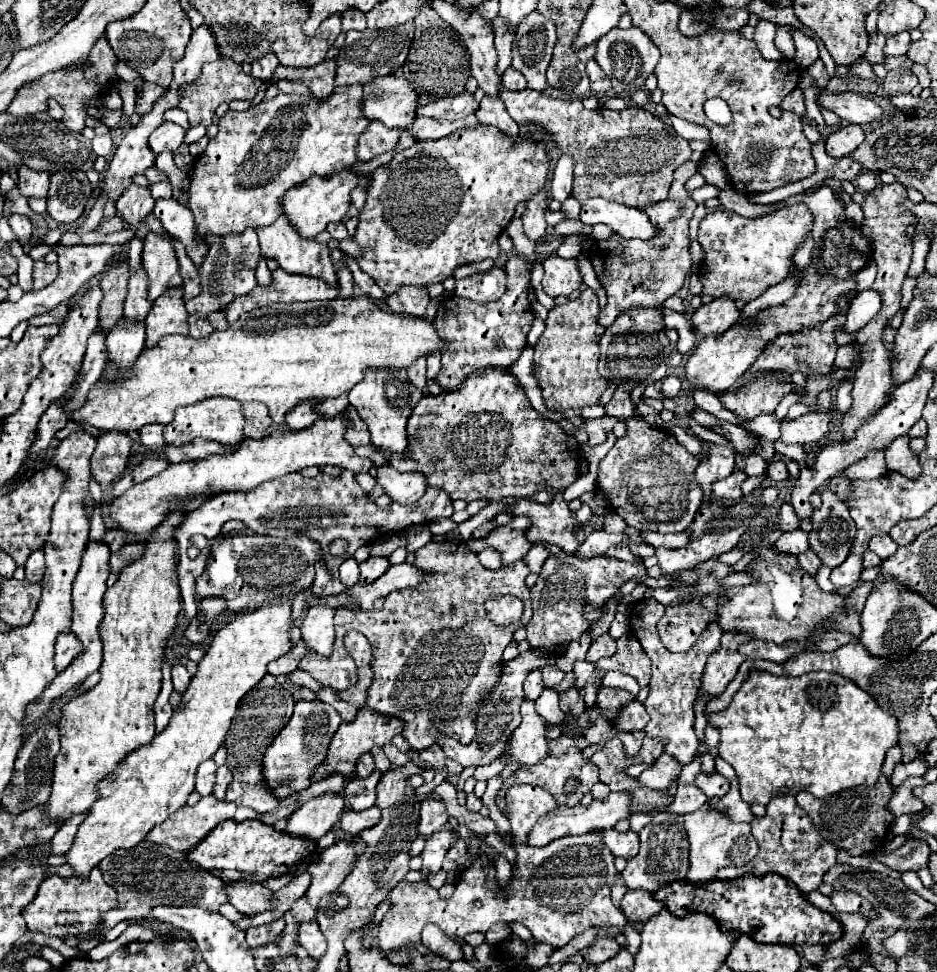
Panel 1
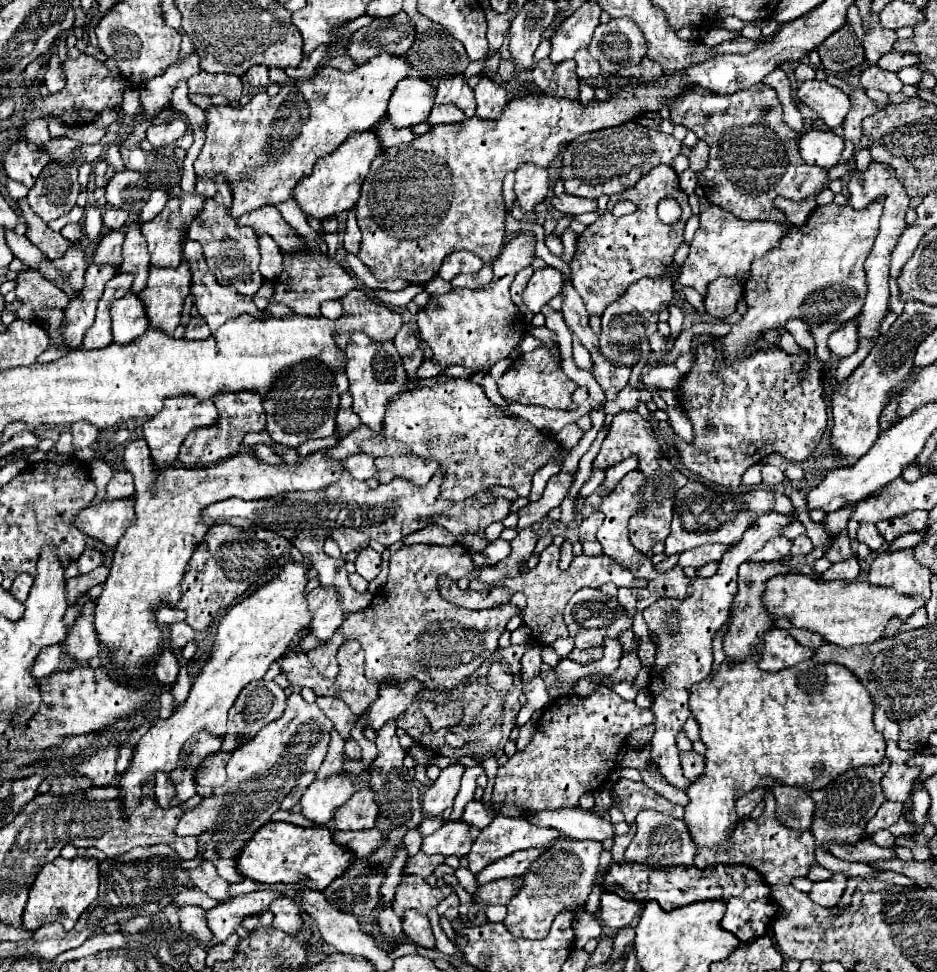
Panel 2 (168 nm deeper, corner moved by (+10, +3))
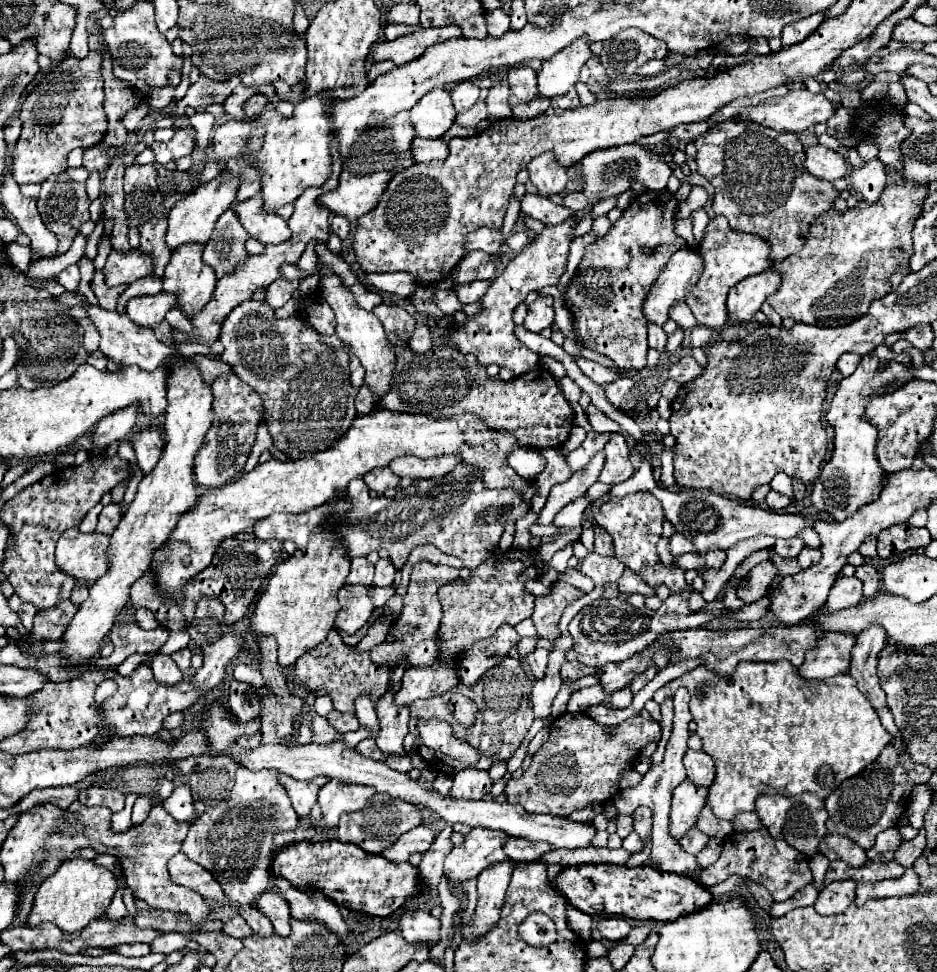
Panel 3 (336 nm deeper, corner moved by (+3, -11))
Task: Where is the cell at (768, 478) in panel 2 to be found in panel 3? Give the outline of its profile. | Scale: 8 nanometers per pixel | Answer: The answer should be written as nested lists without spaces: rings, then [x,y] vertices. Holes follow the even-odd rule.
[[[770,491],[768,497],[766,497],[766,505],[768,505],[770,509],[780,511],[780,509],[784,509],[784,507],[790,505],[790,497],[786,497],[786,495],[778,493],[778,491]]]

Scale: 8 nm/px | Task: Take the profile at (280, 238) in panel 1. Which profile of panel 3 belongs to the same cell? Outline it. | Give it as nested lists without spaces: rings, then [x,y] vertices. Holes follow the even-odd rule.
[[[254,195],[252,199],[238,203],[236,213],[240,217],[242,227],[248,231],[248,235],[264,245],[282,243],[290,239],[288,225],[280,215],[260,211],[260,195]]]

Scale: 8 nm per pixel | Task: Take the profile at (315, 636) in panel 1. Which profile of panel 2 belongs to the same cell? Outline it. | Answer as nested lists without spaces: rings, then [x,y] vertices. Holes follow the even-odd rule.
[[[317,587],[307,595],[307,603],[313,613],[311,633],[321,641],[331,639],[345,617],[345,611],[339,603],[339,593],[331,587]]]

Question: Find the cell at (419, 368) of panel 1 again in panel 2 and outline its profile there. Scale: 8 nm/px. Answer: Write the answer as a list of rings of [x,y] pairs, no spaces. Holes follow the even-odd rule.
[[[405,323],[405,325],[399,329],[399,333],[395,335],[393,343],[395,343],[395,349],[399,351],[401,357],[413,355],[415,349],[419,347],[419,337],[417,337],[415,327],[413,327],[411,323]]]

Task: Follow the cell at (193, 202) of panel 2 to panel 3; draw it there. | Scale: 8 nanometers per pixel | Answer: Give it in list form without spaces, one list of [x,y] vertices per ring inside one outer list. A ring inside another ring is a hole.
[[[218,175],[214,177],[212,181],[196,187],[188,197],[184,197],[182,201],[178,201],[172,209],[170,209],[170,215],[168,215],[168,231],[166,231],[166,245],[170,251],[178,249],[180,245],[186,245],[186,243],[198,243],[198,245],[204,245],[208,243],[212,231],[214,231],[214,225],[218,221],[218,217],[224,213],[224,209],[230,207],[230,203],[234,201],[236,197],[236,179],[234,177],[228,177],[228,175]]]

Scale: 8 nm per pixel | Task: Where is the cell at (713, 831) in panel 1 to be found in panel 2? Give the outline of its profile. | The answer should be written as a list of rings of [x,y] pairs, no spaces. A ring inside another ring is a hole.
[[[753,654],[751,657],[747,657],[745,661],[737,661],[730,663],[730,659],[726,658],[715,675],[707,677],[705,681],[693,685],[691,689],[691,697],[689,697],[689,707],[691,707],[691,715],[697,719],[699,723],[699,729],[701,729],[701,741],[703,745],[707,747],[705,751],[705,763],[707,763],[707,769],[703,773],[701,779],[693,781],[691,787],[687,789],[687,795],[689,795],[689,805],[685,807],[685,823],[689,825],[689,831],[691,831],[691,837],[699,847],[727,847],[731,843],[731,833],[735,829],[735,825],[738,822],[737,813],[735,810],[735,802],[737,797],[753,791],[753,785],[761,785],[761,781],[773,781],[773,783],[781,783],[781,785],[793,785],[793,787],[801,787],[801,789],[807,789],[807,791],[813,791],[813,789],[821,789],[823,785],[831,783],[837,775],[845,773],[847,769],[855,769],[855,767],[861,767],[861,765],[877,765],[883,761],[885,757],[885,739],[883,739],[883,733],[879,733],[873,725],[873,701],[865,689],[865,685],[861,685],[855,677],[853,671],[847,671],[843,665],[835,665],[835,663],[815,663],[815,661],[805,661],[805,663],[799,663],[791,669],[783,669],[781,673],[765,673],[758,665],[760,656]]]

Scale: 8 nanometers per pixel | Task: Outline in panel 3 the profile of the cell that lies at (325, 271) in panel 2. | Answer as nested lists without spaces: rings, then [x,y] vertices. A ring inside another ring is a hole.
[[[354,283],[354,285],[348,287],[348,289],[352,291],[352,295],[354,295],[358,307],[362,307],[364,311],[372,311],[376,305],[382,303],[382,297],[380,297],[378,293],[368,291],[368,289],[366,289],[364,285],[360,285],[360,283]]]

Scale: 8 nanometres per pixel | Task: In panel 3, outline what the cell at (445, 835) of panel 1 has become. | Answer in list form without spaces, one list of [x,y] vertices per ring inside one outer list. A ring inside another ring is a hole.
[[[476,827],[466,835],[462,845],[452,847],[452,851],[444,859],[444,875],[450,881],[476,879],[480,871],[492,863],[500,863],[500,859],[508,859],[502,851],[504,843],[502,831],[492,831],[484,827]]]

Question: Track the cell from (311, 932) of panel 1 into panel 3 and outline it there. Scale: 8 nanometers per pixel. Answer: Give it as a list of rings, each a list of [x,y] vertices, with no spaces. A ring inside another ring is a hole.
[[[264,893],[258,901],[256,907],[270,917],[274,931],[282,937],[290,933],[290,905],[286,903],[286,899],[278,893]]]

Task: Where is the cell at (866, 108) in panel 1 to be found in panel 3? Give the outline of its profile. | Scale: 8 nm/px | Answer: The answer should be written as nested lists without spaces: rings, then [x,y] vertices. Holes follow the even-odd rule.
[[[798,89],[798,91],[790,91],[784,97],[772,97],[768,101],[762,101],[758,107],[750,107],[744,109],[738,117],[744,121],[754,121],[766,127],[772,127],[776,131],[792,131],[792,133],[800,133],[816,123],[826,123],[834,113],[836,113],[836,103],[828,101],[824,97],[824,93],[810,93],[808,89]]]

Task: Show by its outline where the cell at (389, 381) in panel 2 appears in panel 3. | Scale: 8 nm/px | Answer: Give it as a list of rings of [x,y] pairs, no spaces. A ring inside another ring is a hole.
[[[322,275],[320,287],[324,287],[324,301],[332,307],[334,315],[336,315],[336,335],[342,339],[344,347],[348,349],[348,353],[356,355],[362,363],[362,367],[366,369],[364,375],[364,385],[370,389],[370,393],[374,395],[376,403],[374,409],[378,409],[380,399],[390,391],[390,381],[394,377],[394,369],[396,369],[396,355],[394,355],[394,345],[392,341],[386,337],[382,323],[376,319],[374,313],[362,311],[360,307],[356,307],[356,301],[352,299],[352,293],[340,283],[340,279],[336,279],[336,275]]]

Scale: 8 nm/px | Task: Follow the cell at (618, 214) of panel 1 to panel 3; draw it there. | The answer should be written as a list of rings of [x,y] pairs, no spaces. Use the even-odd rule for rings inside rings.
[[[524,195],[522,213],[542,221],[544,225],[558,225],[570,217],[578,217],[578,213],[574,213],[572,209],[564,205],[556,205],[550,199],[544,199],[540,195]]]

